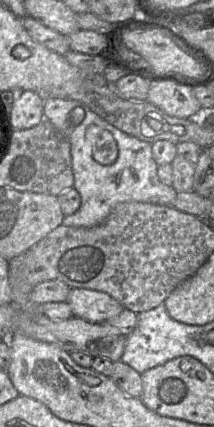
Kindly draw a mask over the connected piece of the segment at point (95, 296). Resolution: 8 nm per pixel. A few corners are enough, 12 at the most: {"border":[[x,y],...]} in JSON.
{"border":[[72,288],[73,317],[104,323],[125,309],[101,291]]}

